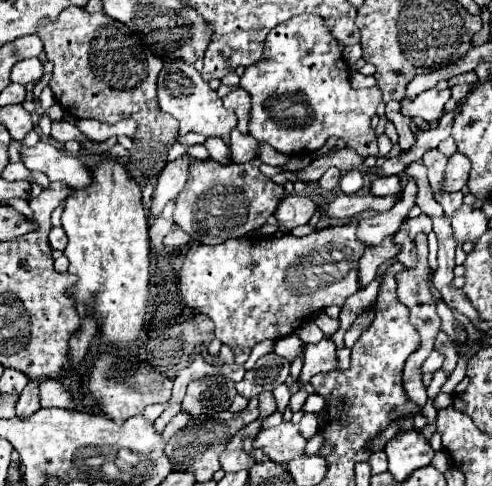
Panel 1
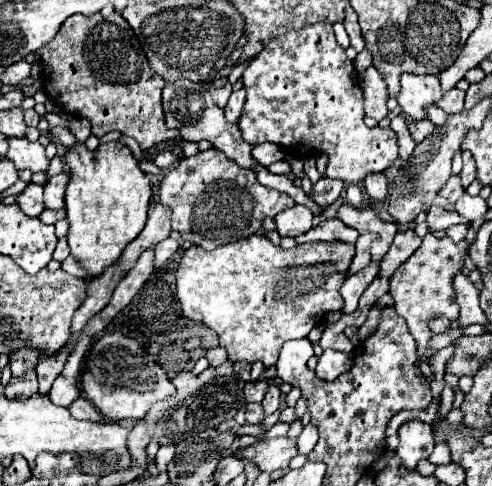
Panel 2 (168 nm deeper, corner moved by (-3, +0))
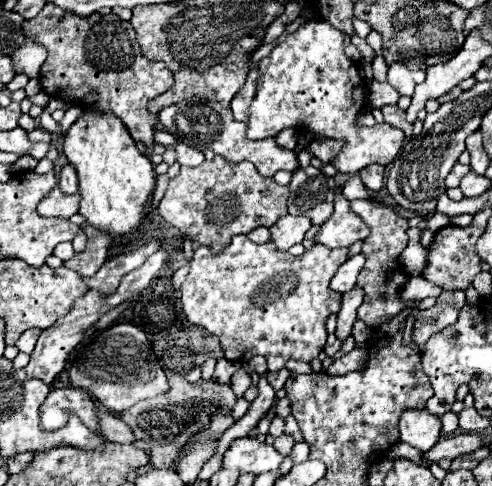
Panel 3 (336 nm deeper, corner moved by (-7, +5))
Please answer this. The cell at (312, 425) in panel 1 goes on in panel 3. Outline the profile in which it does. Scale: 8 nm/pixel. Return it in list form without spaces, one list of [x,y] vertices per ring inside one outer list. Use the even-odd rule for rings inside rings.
[[[298,442],[298,444],[294,444],[294,448],[292,448],[294,464],[308,460],[308,454],[310,454],[310,444],[308,444],[308,442]]]

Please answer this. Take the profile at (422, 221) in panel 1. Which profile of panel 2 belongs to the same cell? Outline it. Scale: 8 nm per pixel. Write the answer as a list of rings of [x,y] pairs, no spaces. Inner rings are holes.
[[[432,205],[430,211],[428,211],[428,225],[430,229],[438,231],[438,229],[448,229],[450,225],[458,225],[458,223],[464,223],[464,225],[470,225],[468,219],[460,217],[456,211],[446,211],[444,207],[438,207],[438,205]]]

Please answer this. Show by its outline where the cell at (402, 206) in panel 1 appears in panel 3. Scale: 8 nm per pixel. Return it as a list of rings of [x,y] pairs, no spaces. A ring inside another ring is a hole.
[[[360,252],[360,254],[356,254],[356,256],[352,256],[350,260],[346,260],[340,268],[338,268],[338,272],[334,274],[334,278],[332,278],[332,282],[330,282],[330,286],[332,286],[332,290],[336,290],[336,292],[348,292],[348,290],[352,290],[352,286],[356,284],[356,276],[358,276],[358,272],[362,270],[362,266],[364,266],[364,254]]]

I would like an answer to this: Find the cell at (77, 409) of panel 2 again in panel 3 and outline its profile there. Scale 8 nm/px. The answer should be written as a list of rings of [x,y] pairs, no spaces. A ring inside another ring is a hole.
[[[96,408],[96,418],[102,428],[102,436],[110,442],[120,442],[120,444],[130,444],[134,442],[132,430],[114,414],[110,414],[104,408]]]

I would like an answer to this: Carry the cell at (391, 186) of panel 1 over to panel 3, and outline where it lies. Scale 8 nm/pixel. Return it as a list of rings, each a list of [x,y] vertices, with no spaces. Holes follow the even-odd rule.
[[[372,164],[372,166],[368,166],[368,168],[362,168],[360,178],[362,178],[362,182],[364,182],[364,186],[366,186],[368,190],[378,192],[378,190],[384,188],[384,166]]]

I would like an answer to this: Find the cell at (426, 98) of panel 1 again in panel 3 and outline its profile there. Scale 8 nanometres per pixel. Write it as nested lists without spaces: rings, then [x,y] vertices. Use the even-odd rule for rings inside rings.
[[[392,64],[388,68],[388,84],[394,86],[398,90],[398,94],[402,96],[412,96],[414,94],[414,86],[420,84],[424,80],[424,72],[418,70],[418,72],[412,72],[412,70],[406,70],[404,64]]]

